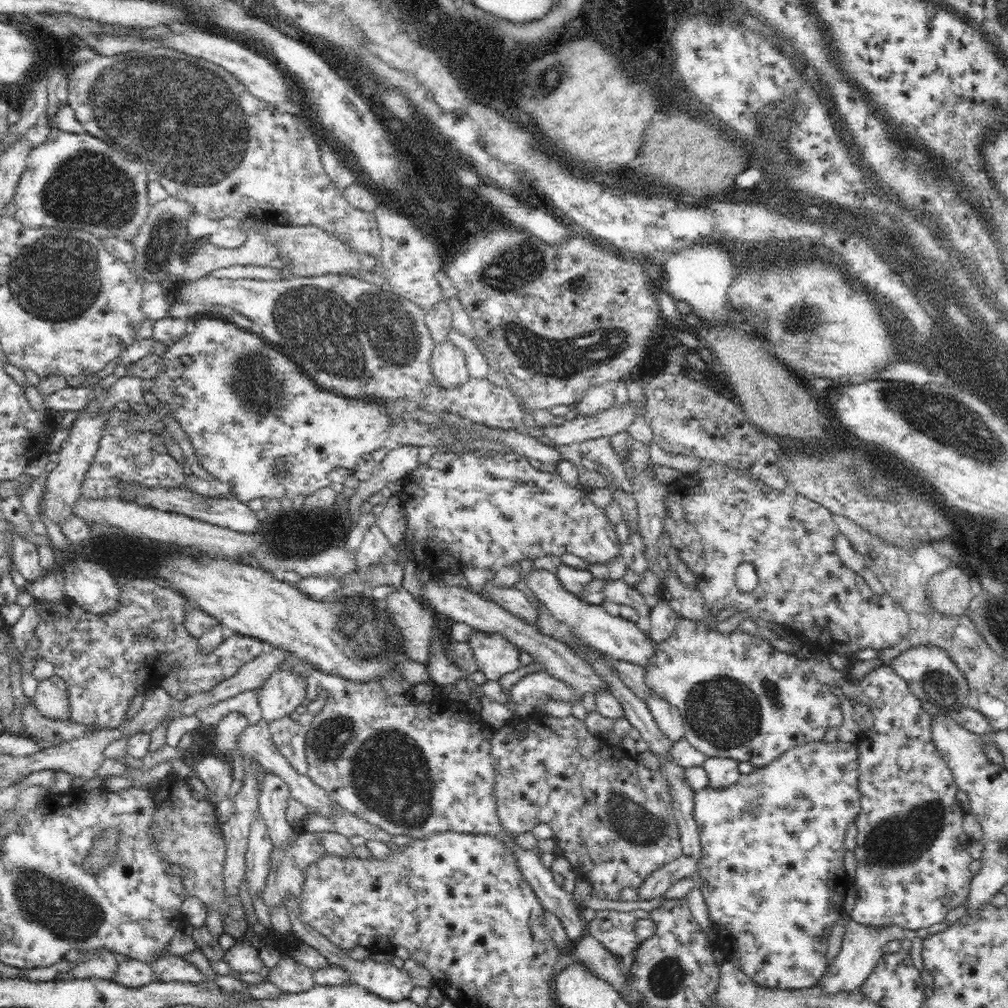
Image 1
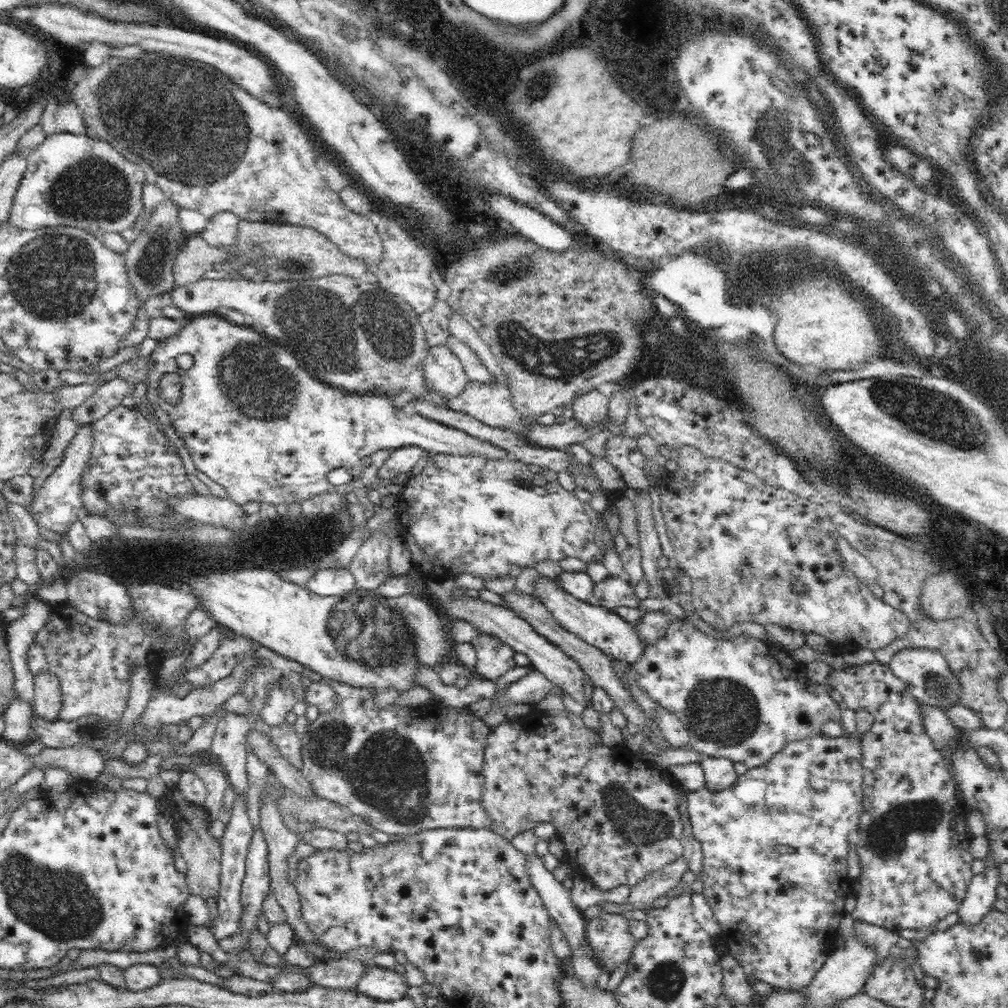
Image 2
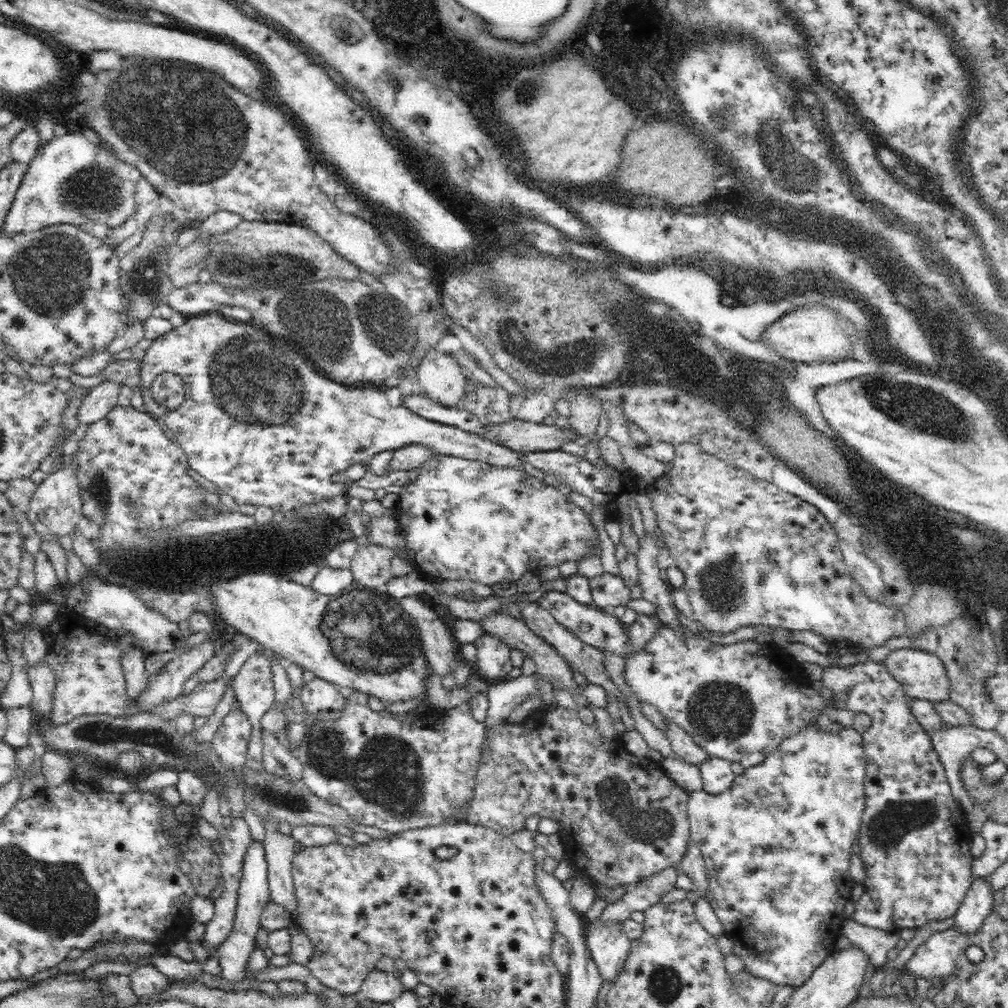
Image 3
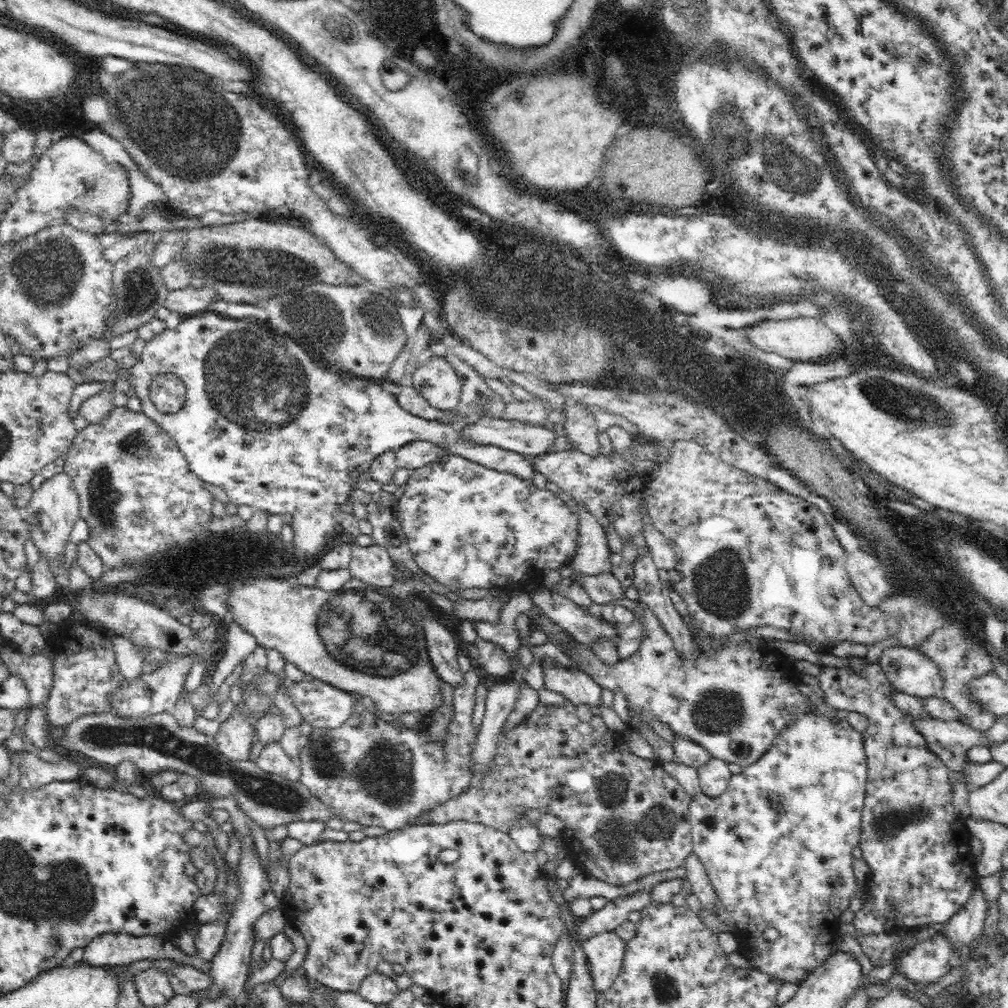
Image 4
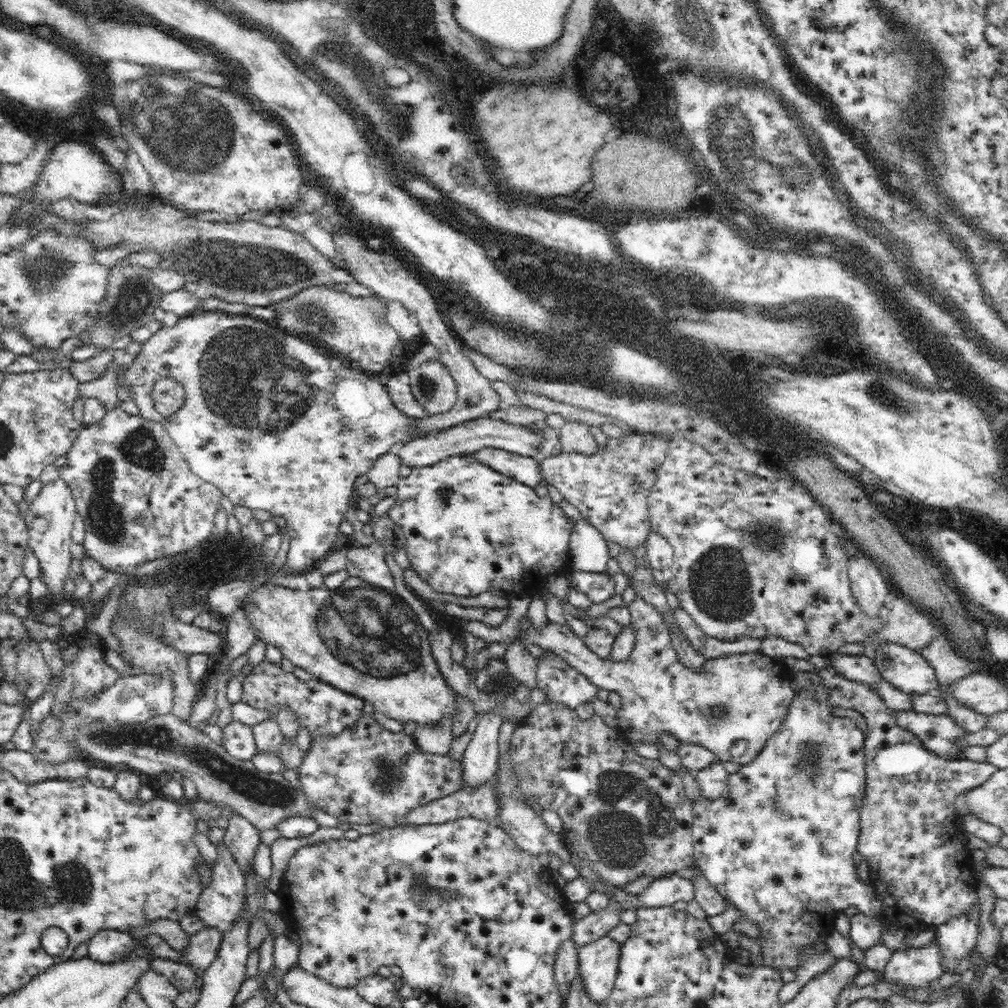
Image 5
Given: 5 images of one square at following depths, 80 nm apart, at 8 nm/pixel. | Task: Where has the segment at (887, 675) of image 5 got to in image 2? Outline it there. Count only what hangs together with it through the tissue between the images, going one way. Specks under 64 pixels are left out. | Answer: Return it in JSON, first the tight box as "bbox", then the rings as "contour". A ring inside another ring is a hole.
{"bbox":[888,647,964,712],"contour":[[[909,647],[898,651],[888,665],[894,674],[908,685],[922,706],[936,707],[947,712],[948,709],[962,703],[961,692],[964,686],[942,651],[928,647]]]}

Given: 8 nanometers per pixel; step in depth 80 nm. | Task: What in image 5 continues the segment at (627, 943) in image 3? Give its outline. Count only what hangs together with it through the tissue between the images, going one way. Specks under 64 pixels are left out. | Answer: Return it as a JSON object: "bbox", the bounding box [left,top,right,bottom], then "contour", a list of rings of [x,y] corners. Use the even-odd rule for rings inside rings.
{"bbox":[577,934,622,1002],"contour":[[[606,934],[577,947],[584,984],[598,1002],[608,998],[614,988],[622,945],[612,935]]]}

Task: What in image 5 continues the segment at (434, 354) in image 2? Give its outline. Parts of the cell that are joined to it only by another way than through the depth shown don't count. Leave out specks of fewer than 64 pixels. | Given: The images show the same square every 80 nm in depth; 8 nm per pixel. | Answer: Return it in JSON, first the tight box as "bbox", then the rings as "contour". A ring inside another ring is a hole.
{"bbox":[409,360,457,415],"contour":[[[442,360],[424,362],[409,377],[414,396],[432,415],[447,413],[457,401],[457,382]]]}

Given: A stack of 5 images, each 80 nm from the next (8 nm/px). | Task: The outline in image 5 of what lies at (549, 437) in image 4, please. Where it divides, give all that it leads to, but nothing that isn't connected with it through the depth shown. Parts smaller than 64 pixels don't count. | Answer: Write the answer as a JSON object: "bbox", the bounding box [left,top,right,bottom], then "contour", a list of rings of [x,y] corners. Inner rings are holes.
{"bbox":[398,414,546,468],"contour":[[[484,414],[474,420],[458,425],[452,430],[448,429],[448,432],[442,432],[442,434],[438,434],[438,436],[416,438],[404,443],[404,447],[398,453],[398,460],[402,466],[420,468],[424,465],[434,464],[450,455],[465,455],[466,452],[480,450],[480,448],[486,446],[494,446],[510,452],[517,452],[517,454],[520,455],[539,459],[544,438],[546,438],[546,436],[544,436],[543,429],[536,428],[536,430],[534,430],[524,424],[506,422],[498,415]]]}

